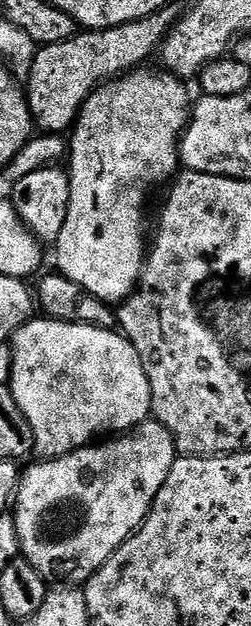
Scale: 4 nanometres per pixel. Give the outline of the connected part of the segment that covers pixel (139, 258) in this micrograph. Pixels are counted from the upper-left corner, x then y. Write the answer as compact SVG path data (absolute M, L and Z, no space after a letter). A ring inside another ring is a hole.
M149 69L131 70L98 86L81 106L71 130L73 139L70 137L67 142L71 192L67 220L63 220L63 232L59 232L55 243L56 269L67 280L79 284L79 288L91 292L91 296L110 304L124 302L141 280L147 257L145 201L152 186L168 183L178 173L181 135L191 113L186 83L175 74Z

